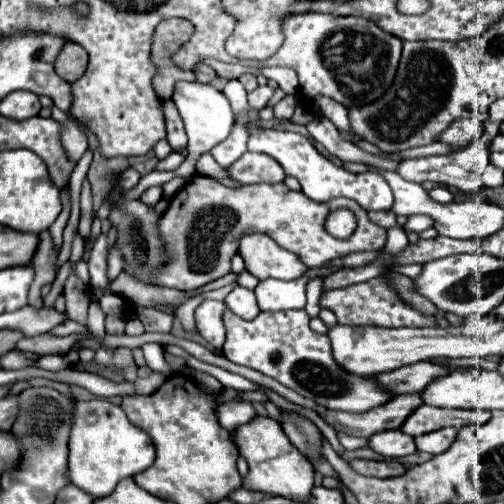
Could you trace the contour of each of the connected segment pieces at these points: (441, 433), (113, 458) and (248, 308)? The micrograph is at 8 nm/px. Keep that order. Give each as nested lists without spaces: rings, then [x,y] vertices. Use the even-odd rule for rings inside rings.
[[[443,428],[443,430],[435,430],[431,434],[417,436],[415,438],[417,450],[429,452],[429,454],[441,454],[441,452],[445,452],[453,444],[457,432],[459,432],[457,428]]]
[[[95,398],[89,402],[77,400],[75,420],[69,436],[69,478],[75,486],[89,492],[93,498],[111,494],[127,476],[147,470],[155,460],[155,446],[145,430],[131,424],[121,406]]]
[[[241,286],[233,288],[227,294],[225,304],[233,314],[237,314],[243,320],[253,320],[259,314],[259,306],[255,304],[253,290],[247,290],[247,288],[241,288]]]

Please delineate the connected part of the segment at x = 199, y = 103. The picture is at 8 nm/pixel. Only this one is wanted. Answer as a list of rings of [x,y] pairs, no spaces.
[[[179,82],[179,84],[175,86],[173,102],[175,102],[175,106],[177,106],[177,110],[179,110],[179,114],[181,114],[181,118],[183,118],[183,122],[185,122],[185,130],[187,130],[187,136],[189,136],[189,154],[187,154],[187,158],[185,158],[185,162],[183,162],[177,170],[173,170],[173,172],[151,172],[151,174],[143,176],[141,182],[139,182],[139,186],[137,186],[133,192],[127,194],[129,198],[141,196],[141,192],[147,190],[149,186],[161,186],[161,184],[173,180],[175,176],[189,176],[191,172],[195,172],[195,164],[197,164],[199,156],[205,154],[205,152],[209,152],[209,150],[211,150],[213,146],[217,146],[219,142],[223,142],[223,140],[229,136],[231,128],[233,128],[233,122],[235,122],[235,120],[233,120],[233,110],[231,110],[229,100],[227,100],[219,90],[215,90],[215,88],[209,86],[209,84]]]

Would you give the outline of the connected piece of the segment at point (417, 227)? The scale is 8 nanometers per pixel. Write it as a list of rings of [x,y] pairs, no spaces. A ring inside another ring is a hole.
[[[413,215],[409,216],[407,224],[405,224],[405,230],[413,230],[413,232],[423,232],[428,228],[431,228],[435,224],[433,218],[427,215]]]

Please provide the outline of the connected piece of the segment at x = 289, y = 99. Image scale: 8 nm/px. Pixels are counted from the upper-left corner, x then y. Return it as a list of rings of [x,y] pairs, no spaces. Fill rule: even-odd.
[[[293,94],[286,95],[273,106],[275,118],[290,118],[293,115],[297,102]]]

